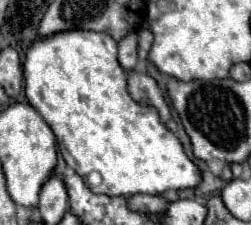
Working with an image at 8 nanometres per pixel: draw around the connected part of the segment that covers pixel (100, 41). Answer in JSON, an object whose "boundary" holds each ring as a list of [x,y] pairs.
{"boundary":[[[70,30],[70,32],[60,32],[60,34],[54,34],[54,36],[48,36],[48,38],[36,38],[36,42],[28,48],[26,52],[26,60],[24,60],[24,80],[26,80],[26,98],[28,102],[40,112],[40,116],[50,124],[50,128],[54,130],[56,134],[56,140],[58,140],[58,146],[60,146],[60,152],[71,168],[74,168],[78,175],[84,178],[88,178],[92,172],[98,172],[100,178],[102,178],[102,184],[100,186],[90,186],[90,190],[94,194],[106,194],[106,196],[132,196],[132,194],[164,194],[168,190],[186,190],[186,188],[196,188],[200,182],[202,182],[202,174],[198,170],[198,166],[186,156],[184,152],[184,146],[182,142],[178,140],[178,136],[168,130],[168,126],[160,120],[156,108],[152,106],[140,106],[136,104],[130,94],[128,94],[128,88],[126,88],[126,72],[124,68],[118,64],[118,48],[116,48],[116,40],[110,38],[108,34],[104,32],[88,32],[88,30]]]}

